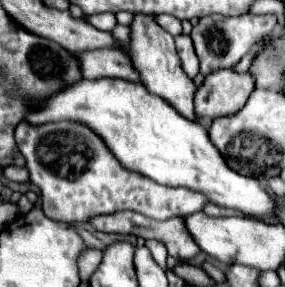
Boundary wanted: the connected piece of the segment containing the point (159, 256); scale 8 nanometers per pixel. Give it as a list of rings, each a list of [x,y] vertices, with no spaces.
[[[148,240],[145,246],[150,250],[154,260],[158,265],[166,271],[166,260],[168,257],[168,252],[165,245],[157,240]]]

